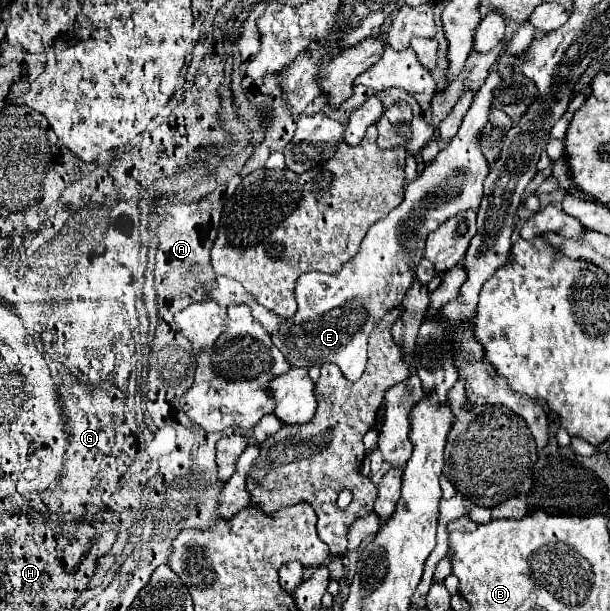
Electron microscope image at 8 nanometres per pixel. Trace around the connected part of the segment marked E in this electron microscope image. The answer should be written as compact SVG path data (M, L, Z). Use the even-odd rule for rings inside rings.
M494 67L464 115L456 137L438 153L434 163L426 165L406 187L404 201L390 211L390 215L370 227L360 251L340 273L304 273L298 277L294 289L298 295L298 311L294 317L282 319L278 333L272 333L272 343L292 367L310 369L322 363L336 363L348 381L360 379L366 367L368 335L376 325L376 319L380 319L384 311L398 307L400 299L404 299L404 293L414 281L414 269L424 257L426 235L456 217L460 211L478 211L480 207L484 179L490 169L480 151L478 133L480 127L488 123L492 91L496 85L500 85L500 75ZM304 357L310 357L312 361L306 363Z

